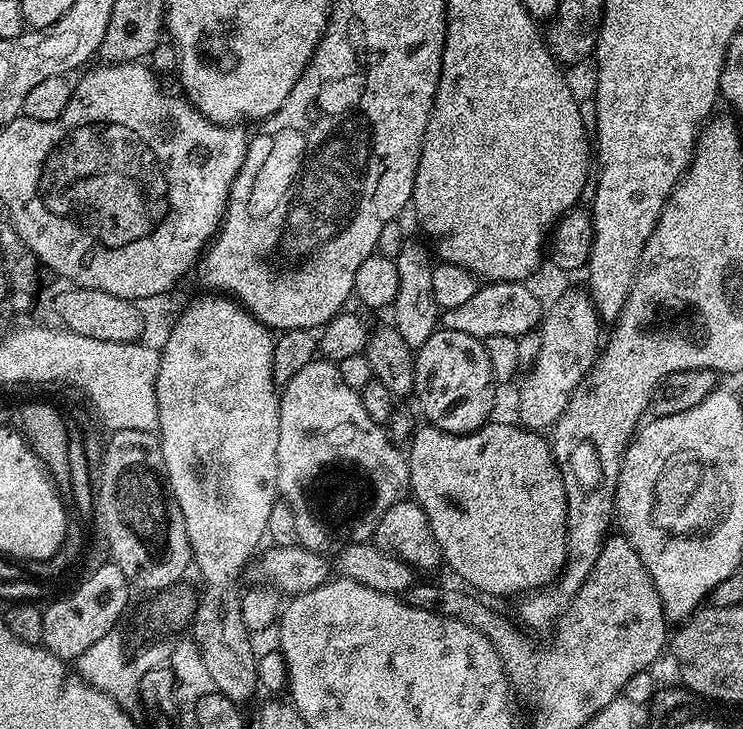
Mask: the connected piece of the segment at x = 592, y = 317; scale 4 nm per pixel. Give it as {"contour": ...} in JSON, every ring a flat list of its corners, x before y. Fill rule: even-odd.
{"contour":[[568,290,550,304,539,325,540,353,527,369,528,377,520,384,519,423,529,430,548,430,558,422,584,375,596,363,602,344,602,321,587,291],[549,310,549,312,548,312],[545,428,545,429,544,429]]}

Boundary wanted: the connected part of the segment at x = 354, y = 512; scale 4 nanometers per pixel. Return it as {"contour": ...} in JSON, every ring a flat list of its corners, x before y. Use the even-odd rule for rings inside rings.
{"contour":[[317,358,311,360,306,366,302,366,302,370,298,370,298,374,294,374,294,378,290,378,290,382,283,385,280,397,280,417,278,418,278,482,276,487,282,500,288,504,290,510,293,511,295,525,298,530,299,543,310,549,312,552,327,553,331,544,339,545,345,539,344,532,352,532,359,524,364,524,369,520,369,525,376,525,382,518,382,514,386,514,386,510,390,510,390,506,397,504,399,500,405,499,408,487,408,458,403,451,400,452,392,445,393,437,381,425,375,424,370,418,370,414,366,414,366,409,362,406,362,398,357,389,346,386,346,382,342,382,342,374,339,367,331,360]]}

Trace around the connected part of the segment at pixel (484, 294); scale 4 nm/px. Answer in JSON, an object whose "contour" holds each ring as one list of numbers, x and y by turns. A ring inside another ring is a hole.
{"contour":[[497,280,477,287,474,298,462,306,441,311,439,327,470,334,476,340,486,341,495,336,521,337,533,331,542,320,542,301,527,283,519,280]]}

